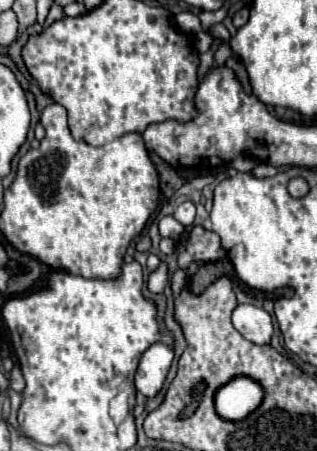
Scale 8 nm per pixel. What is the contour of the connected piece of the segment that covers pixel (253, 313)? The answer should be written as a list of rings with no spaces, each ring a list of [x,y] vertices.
[[[240,303],[232,313],[232,323],[240,331],[240,335],[246,337],[248,341],[258,345],[270,343],[274,325],[272,325],[272,317],[262,307]]]

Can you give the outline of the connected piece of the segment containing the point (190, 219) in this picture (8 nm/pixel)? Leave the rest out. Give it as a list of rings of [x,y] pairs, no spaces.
[[[184,201],[178,205],[178,209],[174,211],[174,217],[182,223],[182,225],[192,225],[194,223],[194,213],[196,213],[196,207],[192,201]]]

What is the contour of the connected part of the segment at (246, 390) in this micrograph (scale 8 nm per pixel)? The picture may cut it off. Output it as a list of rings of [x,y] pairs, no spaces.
[[[234,377],[226,385],[218,387],[214,395],[216,413],[226,421],[242,421],[262,403],[264,391],[258,381],[250,377]]]

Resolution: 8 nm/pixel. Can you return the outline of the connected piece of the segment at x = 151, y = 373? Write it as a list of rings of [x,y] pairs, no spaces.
[[[156,343],[154,347],[148,347],[140,359],[136,377],[134,377],[134,385],[136,389],[150,397],[156,397],[158,391],[162,389],[168,369],[172,365],[174,359],[174,351],[162,343]]]

